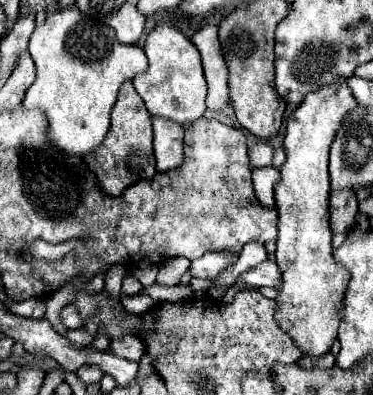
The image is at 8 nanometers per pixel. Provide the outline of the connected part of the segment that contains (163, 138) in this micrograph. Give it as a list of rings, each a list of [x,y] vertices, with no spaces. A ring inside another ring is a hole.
[[[152,117],[154,125],[154,155],[156,171],[166,173],[178,169],[184,163],[184,129],[176,121]]]

